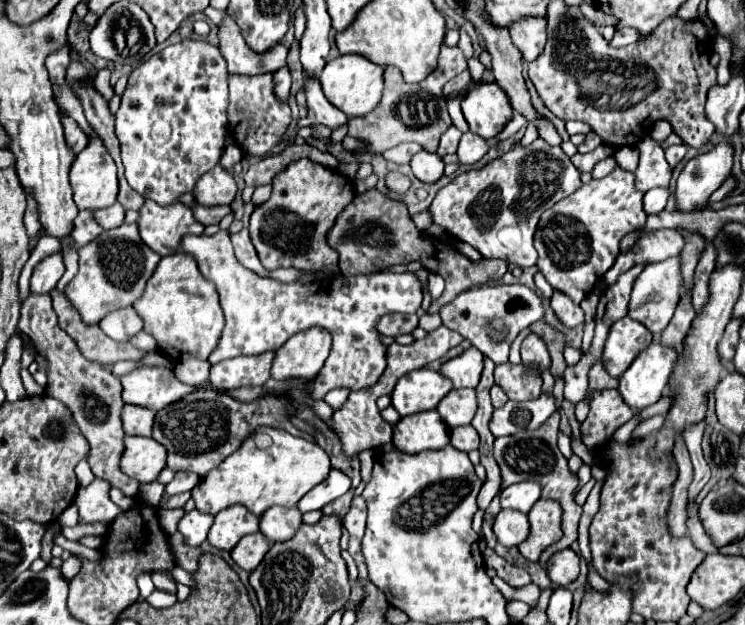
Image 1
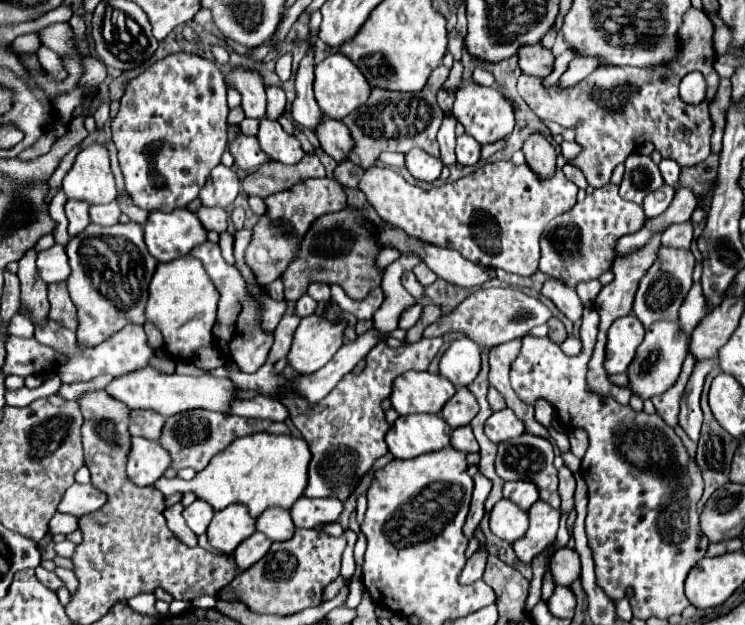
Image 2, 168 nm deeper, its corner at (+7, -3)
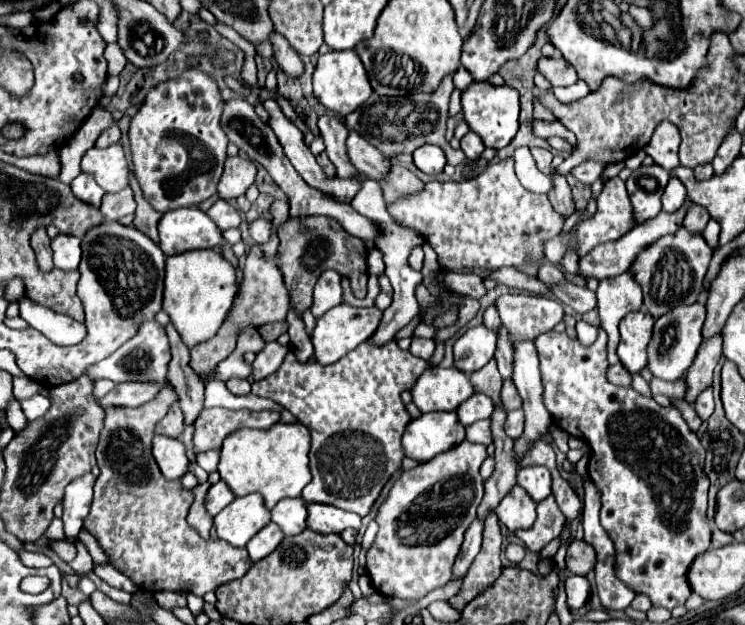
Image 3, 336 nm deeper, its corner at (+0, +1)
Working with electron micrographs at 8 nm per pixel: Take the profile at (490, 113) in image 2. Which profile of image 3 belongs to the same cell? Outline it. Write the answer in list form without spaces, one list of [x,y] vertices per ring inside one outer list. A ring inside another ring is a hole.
[[[472,81],[462,91],[462,113],[468,127],[478,133],[486,147],[502,149],[510,145],[514,135],[518,133],[518,113],[520,113],[520,99],[518,91],[508,85],[492,85],[488,81]]]

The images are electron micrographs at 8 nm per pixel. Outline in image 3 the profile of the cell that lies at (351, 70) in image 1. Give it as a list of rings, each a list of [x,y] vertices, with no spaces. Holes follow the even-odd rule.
[[[352,49],[330,51],[330,53],[318,57],[318,65],[314,69],[314,95],[326,109],[330,109],[338,115],[352,113],[372,95],[372,87],[370,87],[366,69],[360,63],[360,57],[356,55],[356,51],[352,51]]]

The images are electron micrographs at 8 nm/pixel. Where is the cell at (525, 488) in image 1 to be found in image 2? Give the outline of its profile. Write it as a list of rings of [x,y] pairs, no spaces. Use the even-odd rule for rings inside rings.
[[[509,481],[503,487],[503,497],[511,499],[523,511],[527,511],[539,499],[539,491],[537,491],[535,483],[529,483],[529,481]]]

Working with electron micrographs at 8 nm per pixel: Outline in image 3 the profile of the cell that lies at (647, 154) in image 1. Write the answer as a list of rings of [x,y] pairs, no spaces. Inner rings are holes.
[[[652,163],[652,165],[642,165],[636,171],[632,171],[632,175],[626,181],[626,189],[632,201],[632,207],[636,211],[636,219],[640,219],[640,223],[644,219],[656,217],[662,207],[660,207],[660,195],[666,187],[670,179],[670,173]]]

